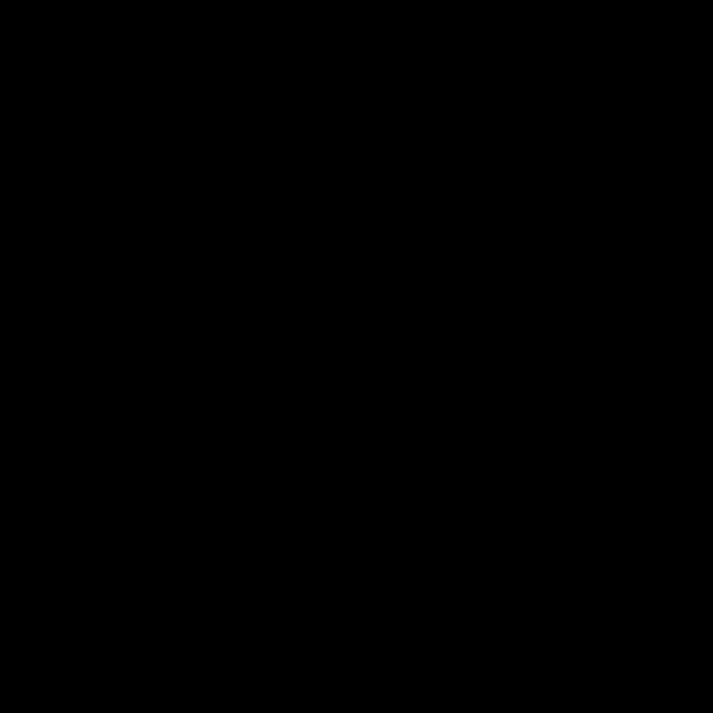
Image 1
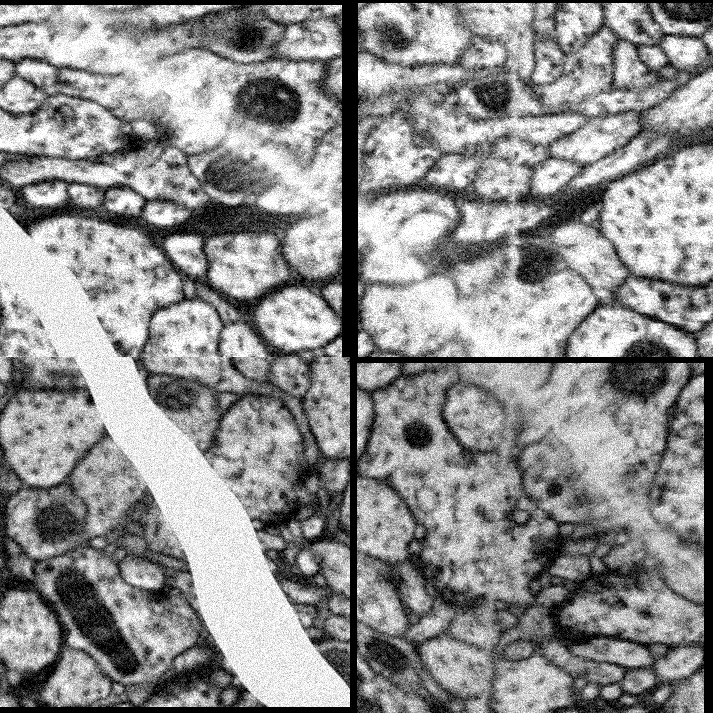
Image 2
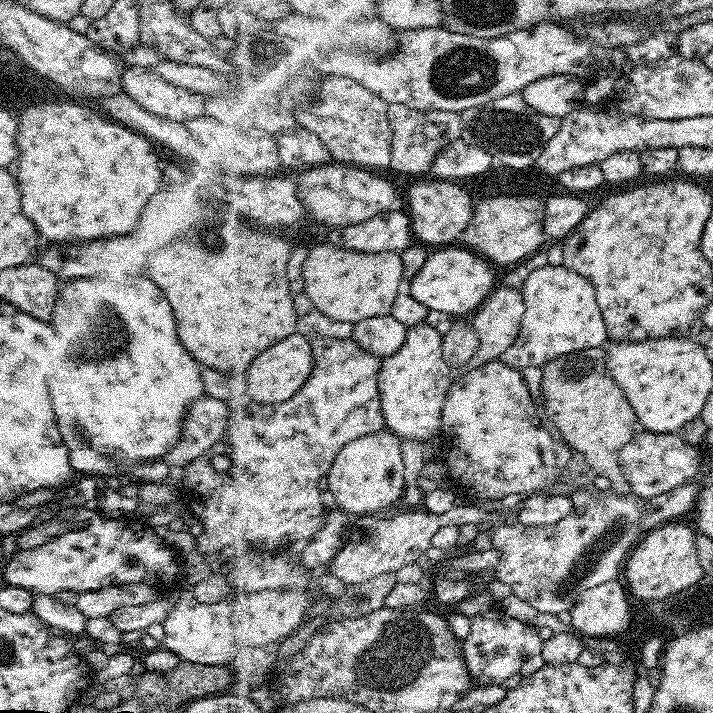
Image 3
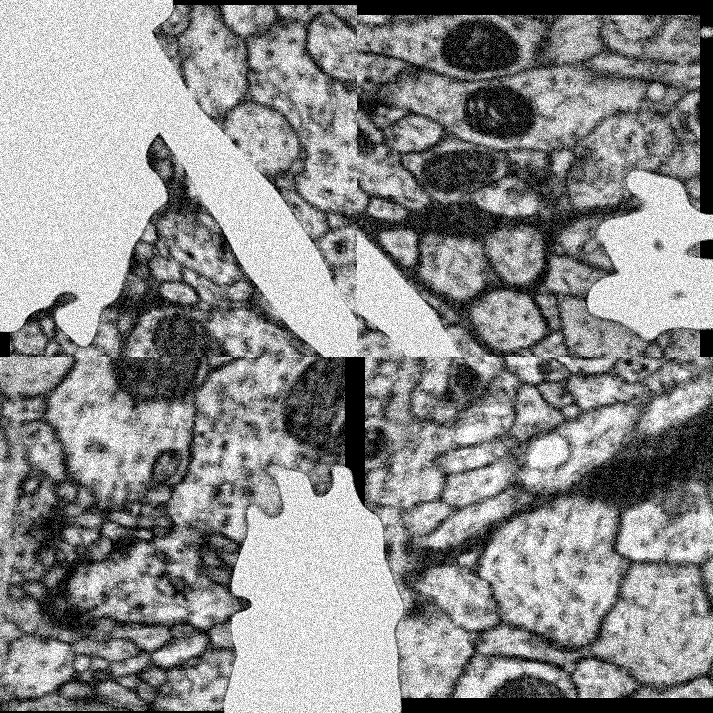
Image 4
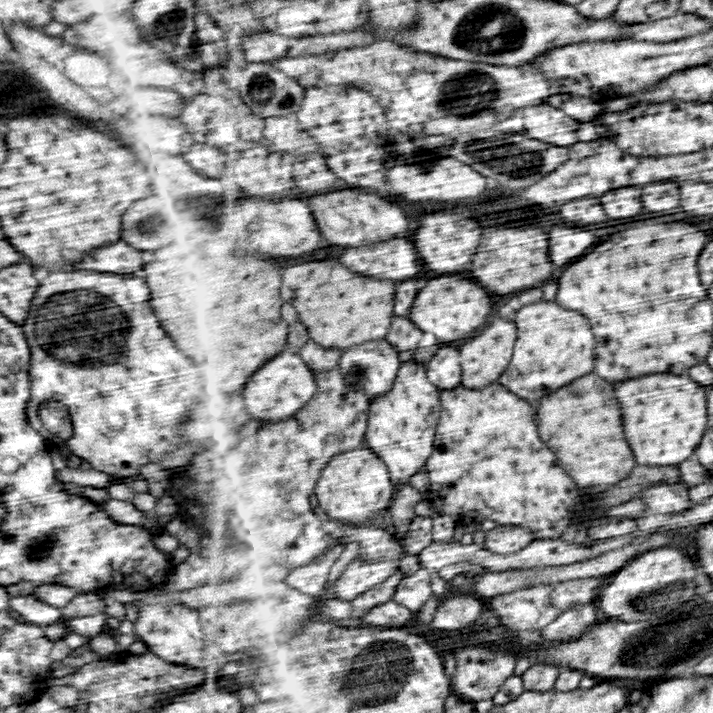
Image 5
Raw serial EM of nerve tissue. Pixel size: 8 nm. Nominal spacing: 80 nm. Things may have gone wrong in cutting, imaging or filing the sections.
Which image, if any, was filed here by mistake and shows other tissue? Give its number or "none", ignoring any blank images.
none

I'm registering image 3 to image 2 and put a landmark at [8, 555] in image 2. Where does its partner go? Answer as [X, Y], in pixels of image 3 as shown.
[684, 495]

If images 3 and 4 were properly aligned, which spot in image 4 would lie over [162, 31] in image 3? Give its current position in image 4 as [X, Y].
[486, 413]

